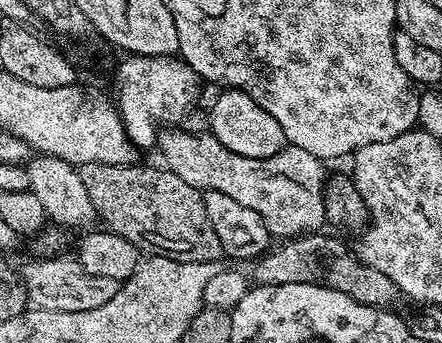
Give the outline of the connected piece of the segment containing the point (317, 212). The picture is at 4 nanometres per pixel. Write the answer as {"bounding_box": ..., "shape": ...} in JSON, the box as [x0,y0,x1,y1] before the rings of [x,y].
{"bounding_box":[157,128,327,240],"shape":[[[167,128],[160,133],[157,139],[157,150],[163,153],[166,169],[172,170],[185,184],[197,188],[200,192],[212,190],[213,192],[225,192],[237,204],[245,204],[247,208],[253,208],[263,218],[267,230],[276,238],[283,240],[295,240],[300,236],[310,236],[324,229],[327,222],[327,209],[325,208],[325,173],[324,163],[313,157],[305,148],[297,148],[288,145],[273,158],[253,160],[249,156],[237,156],[237,152],[231,152],[221,144],[211,133],[191,134],[182,128]]]}

